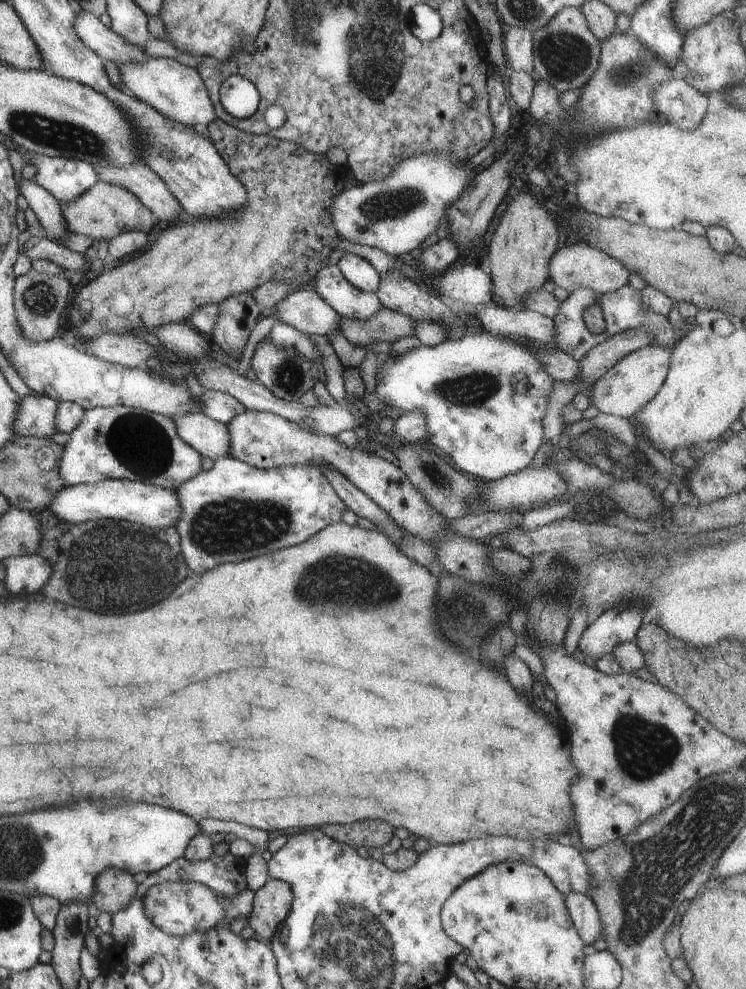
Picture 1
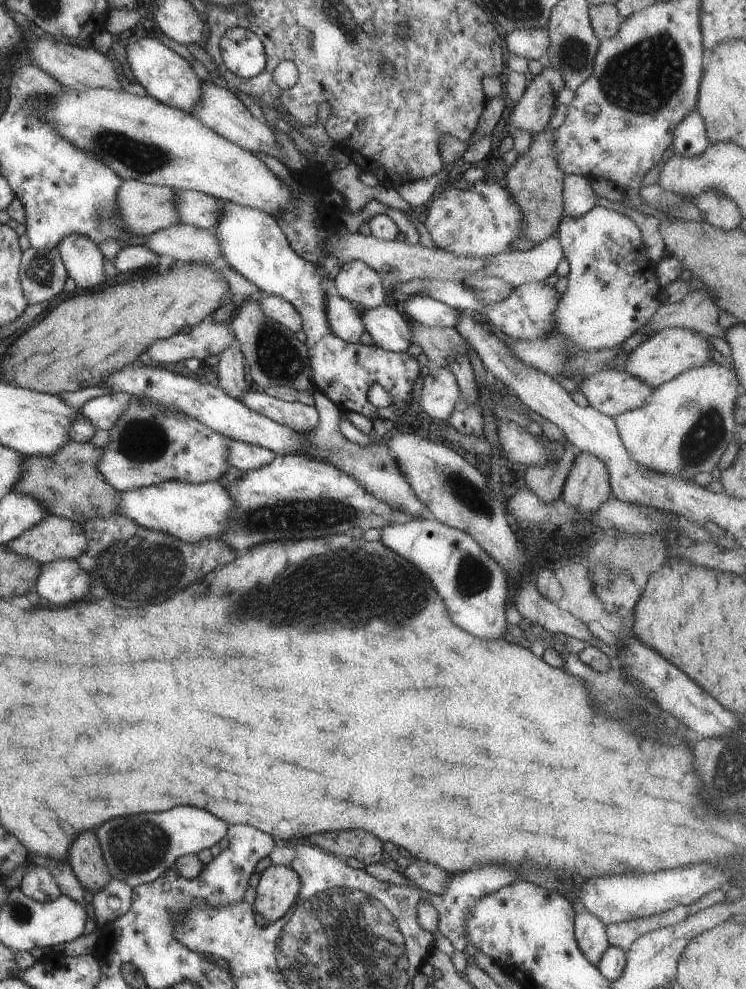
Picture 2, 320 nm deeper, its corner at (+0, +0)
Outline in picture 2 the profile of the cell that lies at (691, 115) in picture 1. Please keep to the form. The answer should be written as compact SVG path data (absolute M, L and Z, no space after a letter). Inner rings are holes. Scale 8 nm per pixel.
M695 110L686 114L675 127L672 144L674 152L682 157L692 157L702 153L708 143L704 122Z

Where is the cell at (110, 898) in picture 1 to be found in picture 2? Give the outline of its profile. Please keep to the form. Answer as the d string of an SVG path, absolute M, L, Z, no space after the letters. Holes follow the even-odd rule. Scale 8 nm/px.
M81 832L67 848L65 861L83 890L94 894L111 880L93 832Z

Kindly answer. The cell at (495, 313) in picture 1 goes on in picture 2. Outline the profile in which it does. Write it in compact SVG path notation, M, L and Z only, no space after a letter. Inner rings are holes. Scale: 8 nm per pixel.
M425 294L408 296L402 310L408 321L415 321L426 327L454 328L458 314L461 313Z

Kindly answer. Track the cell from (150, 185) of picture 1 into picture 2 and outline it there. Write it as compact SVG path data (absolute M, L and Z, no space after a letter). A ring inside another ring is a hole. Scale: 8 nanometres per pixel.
M173 189L175 192L174 196L174 207L176 210L176 216L179 223L191 225L198 229L212 229L218 223L220 217L220 209L222 208L222 202L219 199L213 198L212 196L197 192L188 191L183 189Z

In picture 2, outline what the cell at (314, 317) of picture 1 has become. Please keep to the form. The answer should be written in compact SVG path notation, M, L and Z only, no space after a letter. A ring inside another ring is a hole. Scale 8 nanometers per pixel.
M324 296L324 313L333 335L348 343L359 343L364 324L361 309L338 296Z

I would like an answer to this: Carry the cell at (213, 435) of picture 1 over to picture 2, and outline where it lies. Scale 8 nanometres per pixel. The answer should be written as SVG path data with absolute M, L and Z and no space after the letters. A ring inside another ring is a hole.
M230 440L228 463L235 468L252 471L253 469L267 466L275 457L276 454L269 449Z

